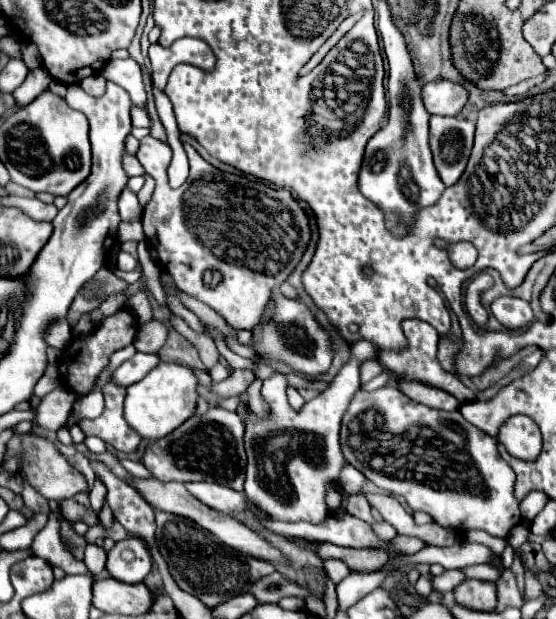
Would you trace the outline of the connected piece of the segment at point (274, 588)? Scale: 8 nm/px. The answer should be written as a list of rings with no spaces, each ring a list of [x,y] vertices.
[[[273,572],[271,576],[265,576],[263,580],[259,580],[259,584],[255,584],[255,588],[251,588],[251,594],[255,594],[255,598],[259,598],[259,602],[279,602],[285,596],[299,596],[305,598],[309,596],[309,590],[285,580],[279,572]]]

